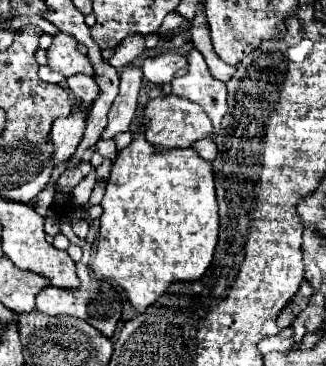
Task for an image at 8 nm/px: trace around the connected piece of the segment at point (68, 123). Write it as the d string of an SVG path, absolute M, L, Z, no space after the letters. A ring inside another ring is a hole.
M71 113L71 117L57 119L51 129L51 143L53 143L53 165L65 163L77 149L85 131L85 117L81 113Z

